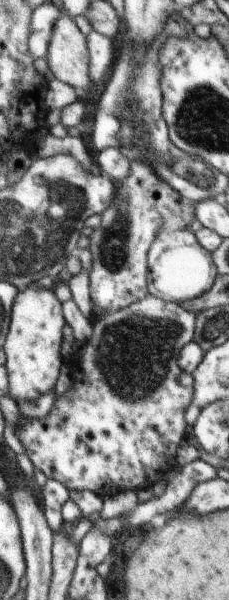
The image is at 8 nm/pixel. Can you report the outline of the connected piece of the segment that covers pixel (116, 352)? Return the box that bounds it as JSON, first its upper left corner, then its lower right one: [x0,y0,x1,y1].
[16,294,196,496]

